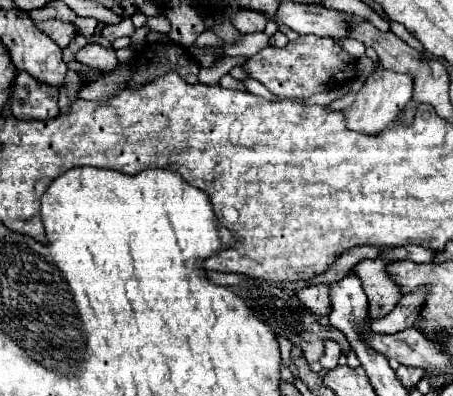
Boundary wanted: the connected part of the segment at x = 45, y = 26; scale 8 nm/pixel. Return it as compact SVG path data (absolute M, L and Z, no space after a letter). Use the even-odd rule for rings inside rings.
M49 19L49 21L35 21L35 27L51 37L61 49L65 49L77 35L77 29L69 21L59 21L59 19Z

